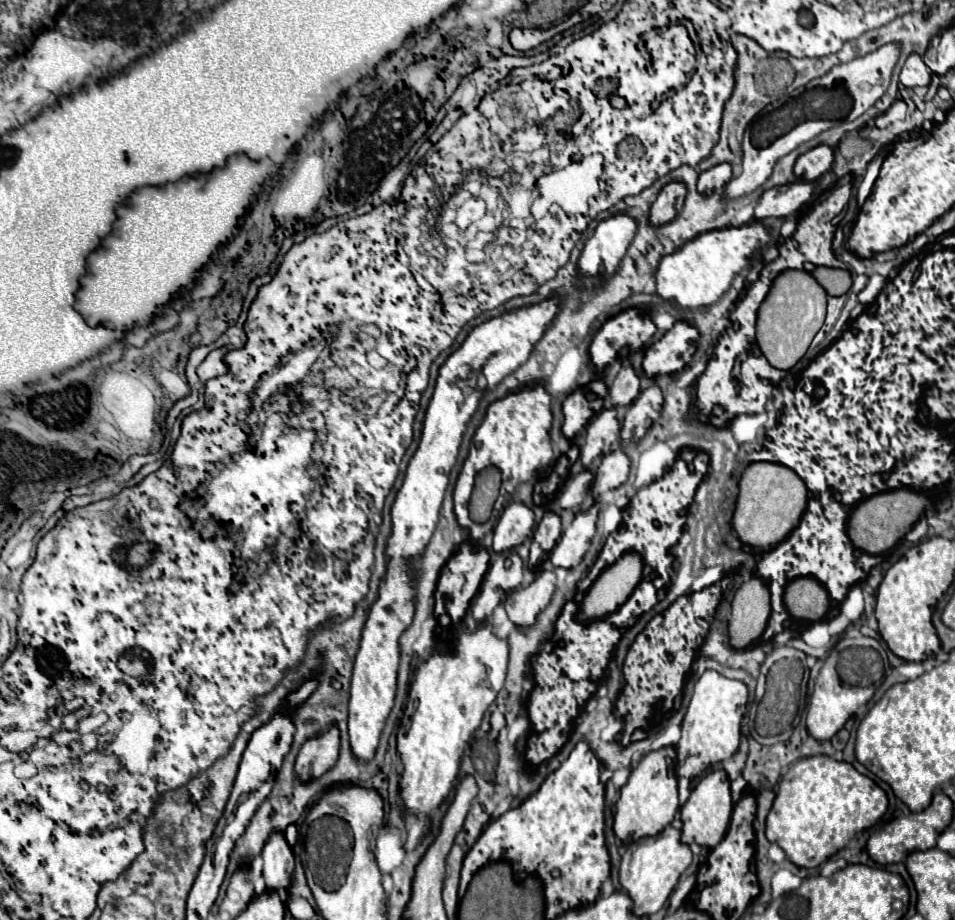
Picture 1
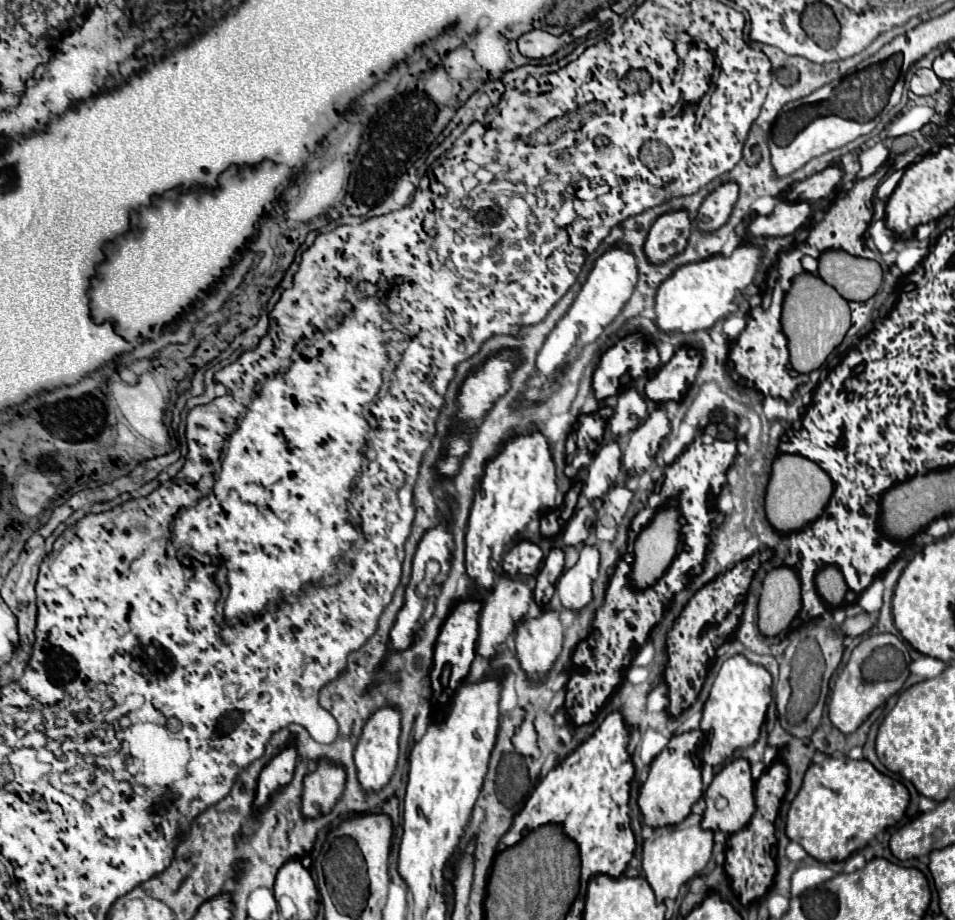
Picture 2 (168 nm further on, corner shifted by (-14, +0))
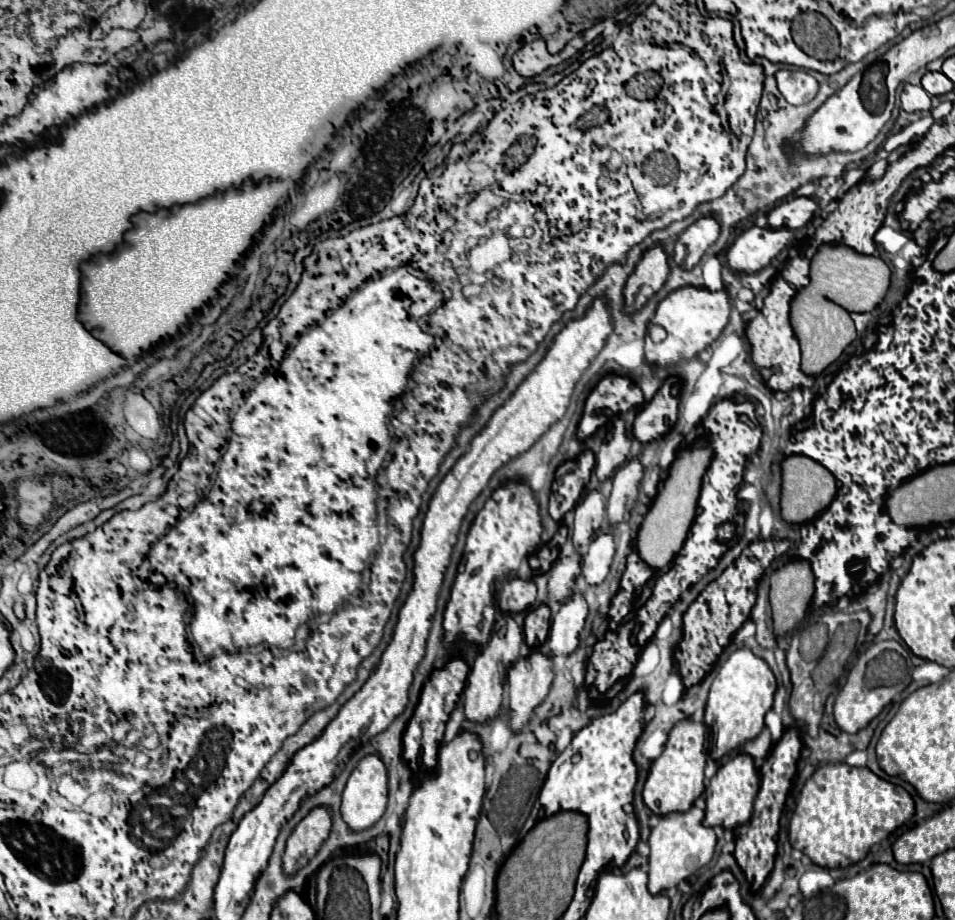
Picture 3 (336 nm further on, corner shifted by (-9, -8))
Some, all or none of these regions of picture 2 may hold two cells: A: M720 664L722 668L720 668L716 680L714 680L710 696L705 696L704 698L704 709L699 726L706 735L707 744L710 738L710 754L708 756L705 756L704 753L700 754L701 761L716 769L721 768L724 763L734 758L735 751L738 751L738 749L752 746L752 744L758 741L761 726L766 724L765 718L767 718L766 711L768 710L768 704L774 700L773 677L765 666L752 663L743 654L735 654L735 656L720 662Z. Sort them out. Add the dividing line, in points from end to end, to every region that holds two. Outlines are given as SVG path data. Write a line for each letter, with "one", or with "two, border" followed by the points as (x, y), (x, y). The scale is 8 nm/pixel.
A: one

